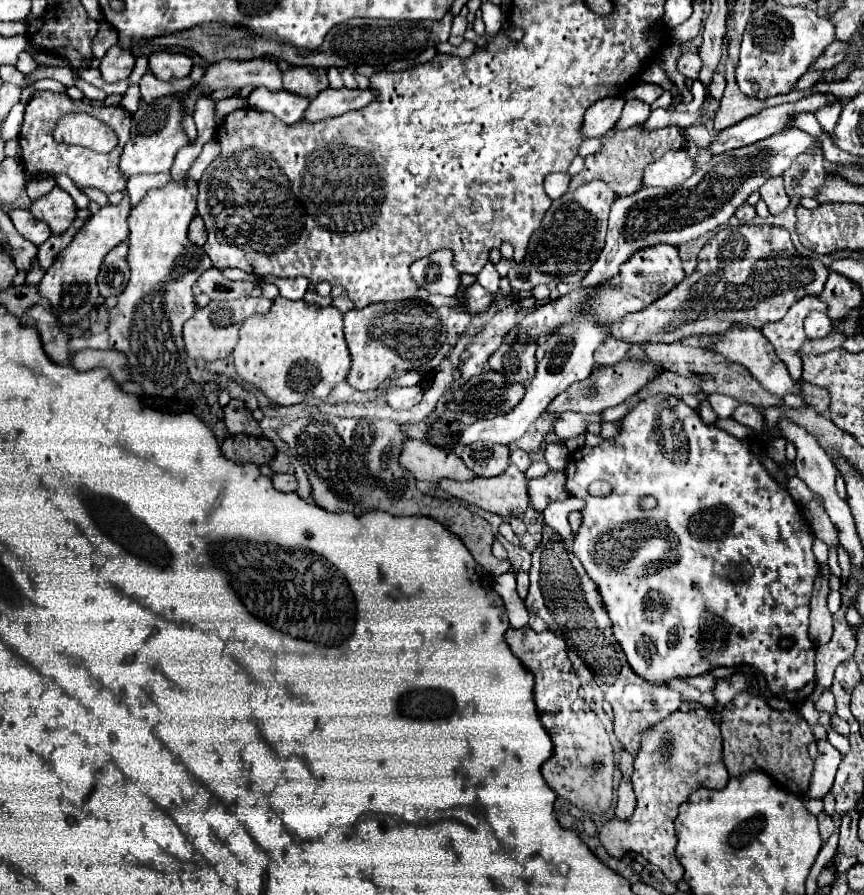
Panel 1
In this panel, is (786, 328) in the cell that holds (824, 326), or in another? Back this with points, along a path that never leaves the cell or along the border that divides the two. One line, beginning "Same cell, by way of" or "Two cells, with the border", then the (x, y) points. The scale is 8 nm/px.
Two cells, with the border (807, 338), (805, 330), (803, 329), (803, 323), (806, 319), (806, 316), (808, 316), (808, 314), (810, 314), (810, 312), (813, 311), (826, 313)

